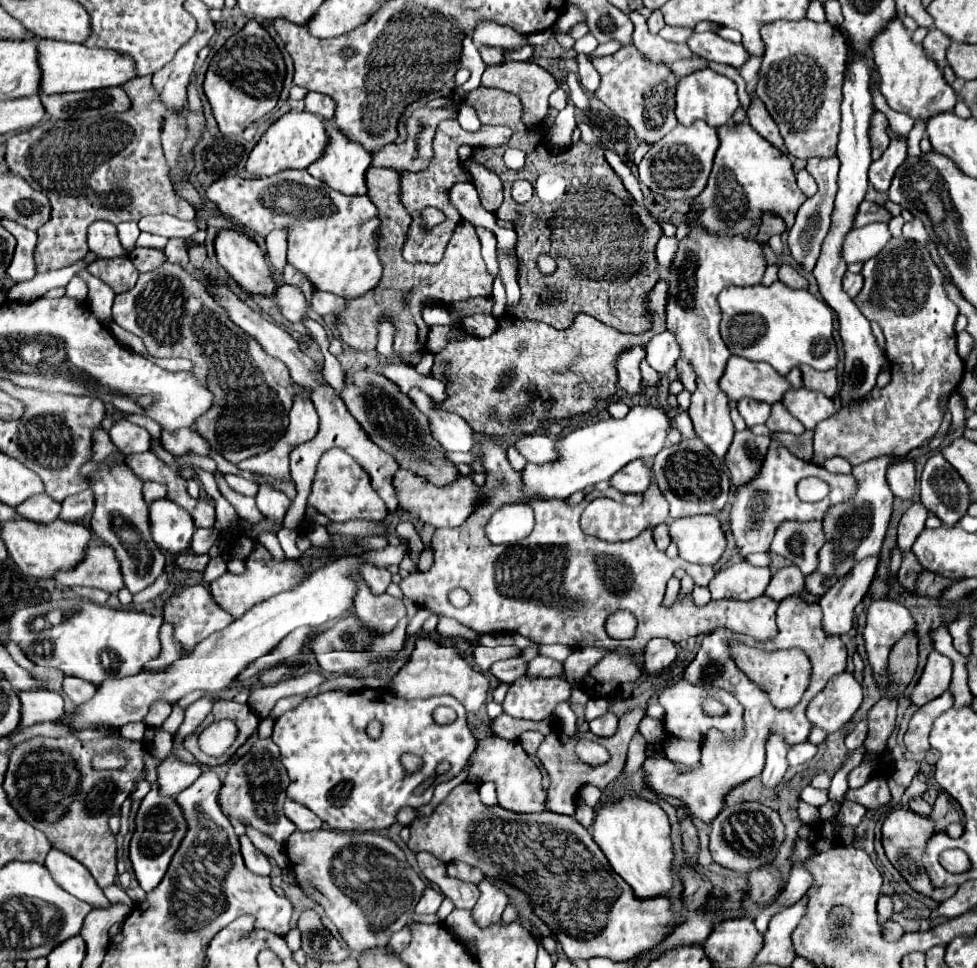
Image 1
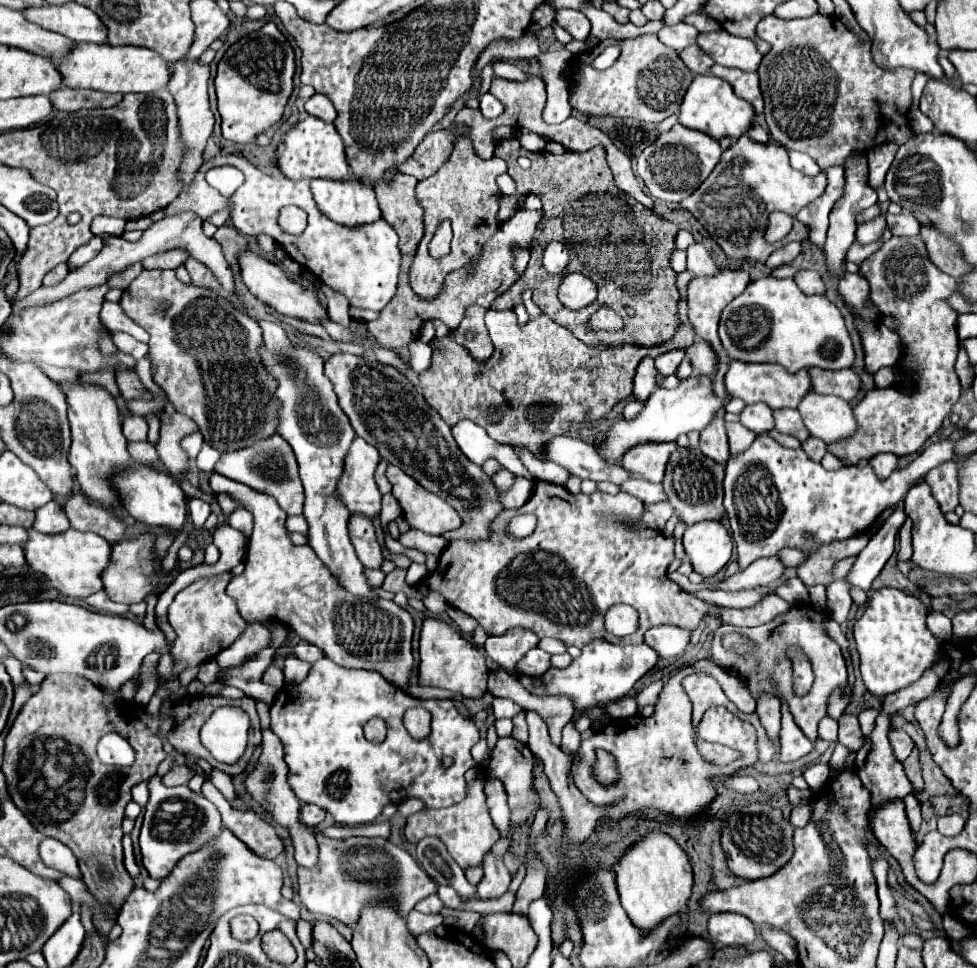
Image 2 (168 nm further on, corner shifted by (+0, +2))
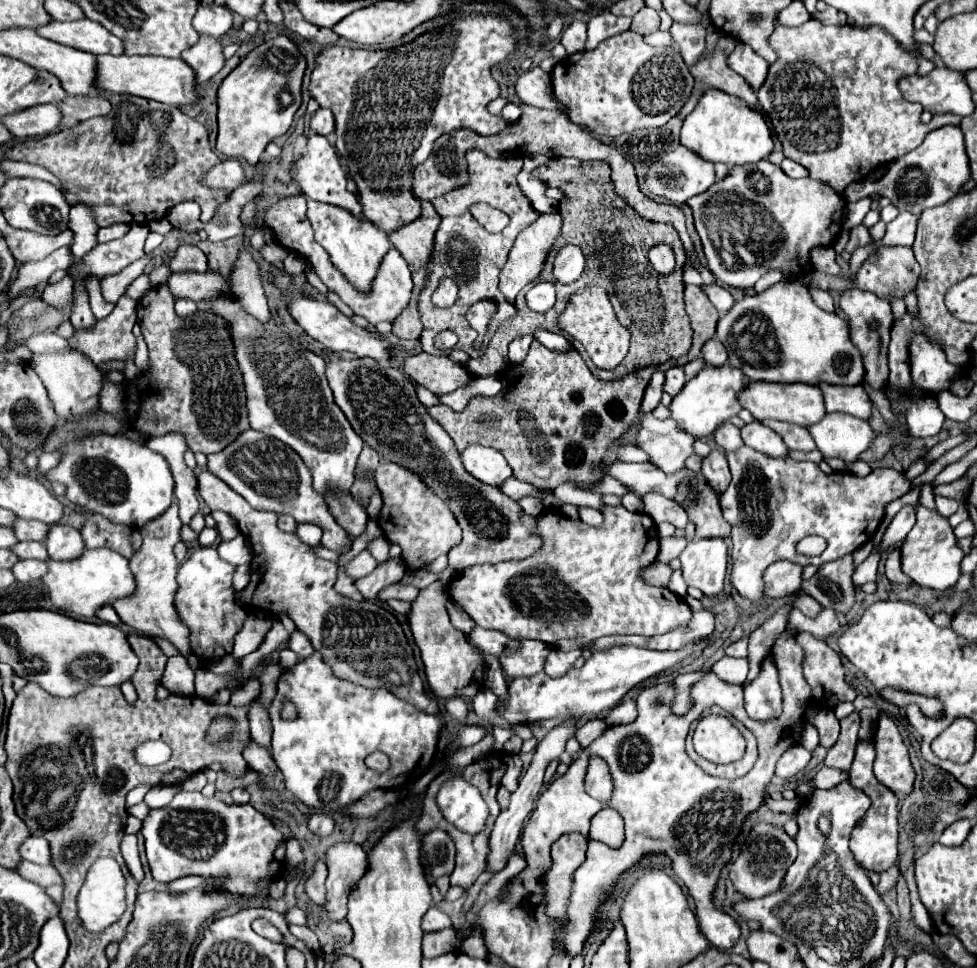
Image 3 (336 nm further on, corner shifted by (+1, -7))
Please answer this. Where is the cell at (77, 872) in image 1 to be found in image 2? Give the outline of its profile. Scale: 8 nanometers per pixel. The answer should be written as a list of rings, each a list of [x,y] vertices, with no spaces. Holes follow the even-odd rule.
[[[45,837],[41,841],[39,847],[39,855],[43,859],[43,863],[47,867],[53,867],[57,871],[63,871],[69,877],[79,879],[79,867],[77,867],[77,859],[73,857],[73,853],[69,851],[69,847],[65,847],[61,841],[53,839],[53,837]]]

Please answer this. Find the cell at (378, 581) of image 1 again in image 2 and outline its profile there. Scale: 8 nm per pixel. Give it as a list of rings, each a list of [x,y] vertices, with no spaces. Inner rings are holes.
[[[353,513],[349,519],[349,537],[363,567],[379,569],[383,557],[381,557],[381,545],[377,541],[373,521],[367,515]]]

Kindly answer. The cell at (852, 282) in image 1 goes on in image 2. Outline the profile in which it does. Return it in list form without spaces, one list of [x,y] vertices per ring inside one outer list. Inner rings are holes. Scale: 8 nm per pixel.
[[[845,273],[839,281],[839,295],[845,299],[845,303],[849,307],[853,307],[853,311],[859,317],[865,317],[867,321],[877,321],[879,319],[879,311],[875,305],[867,305],[869,303],[869,283],[859,275],[851,275]]]

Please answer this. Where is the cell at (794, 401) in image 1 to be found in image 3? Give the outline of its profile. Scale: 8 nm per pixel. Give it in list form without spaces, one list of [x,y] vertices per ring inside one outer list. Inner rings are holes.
[[[844,412],[824,414],[824,418],[808,426],[818,450],[824,458],[840,458],[854,462],[872,444],[874,430],[866,420]]]

